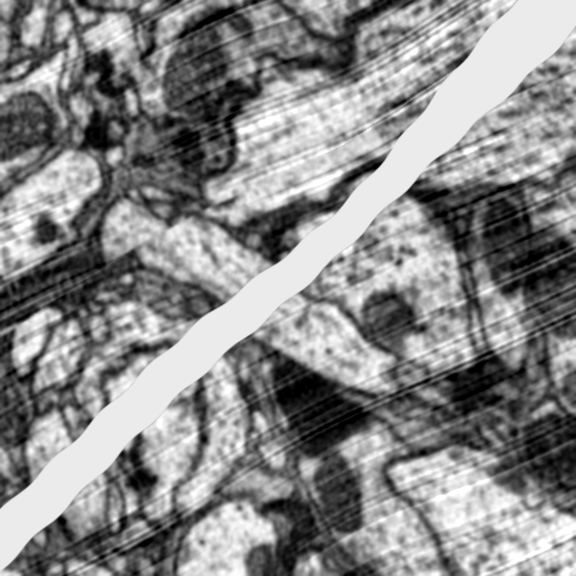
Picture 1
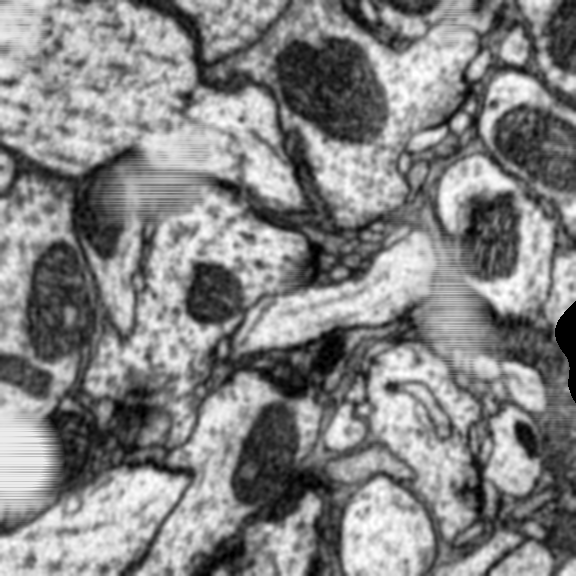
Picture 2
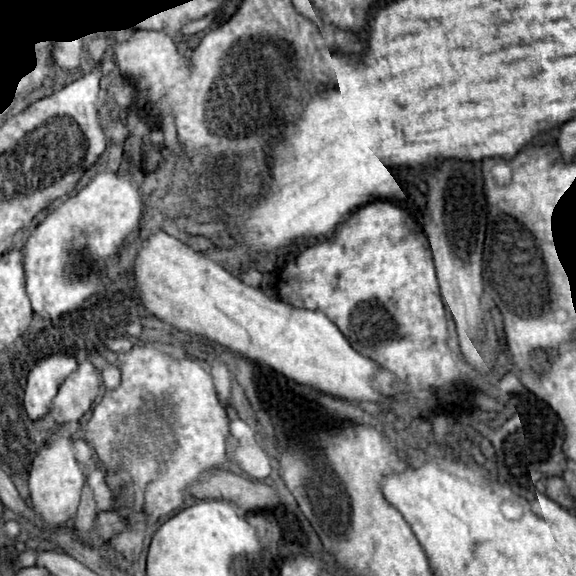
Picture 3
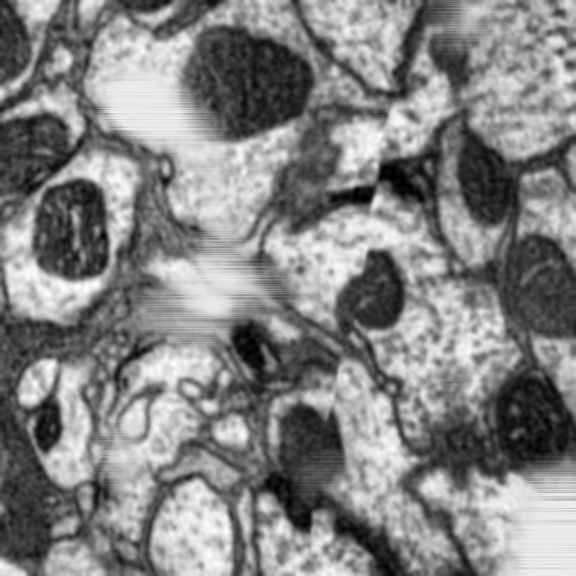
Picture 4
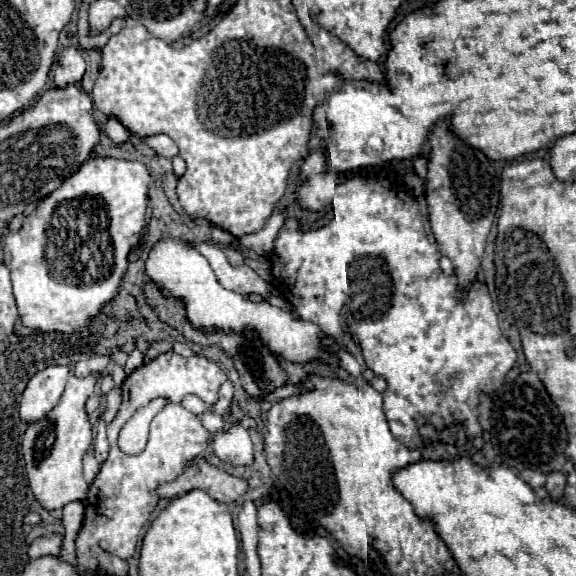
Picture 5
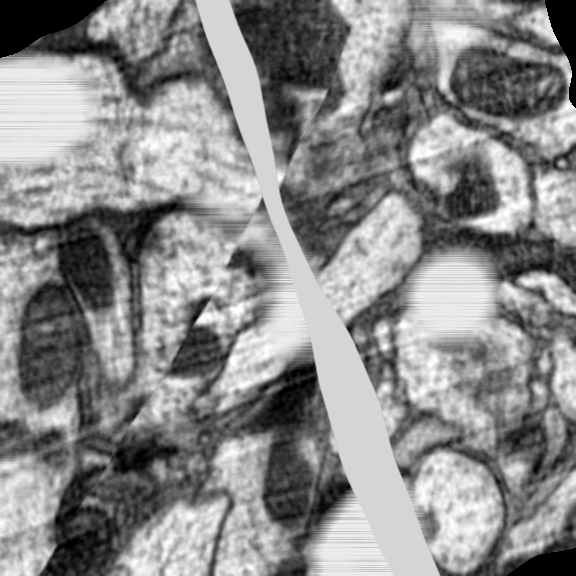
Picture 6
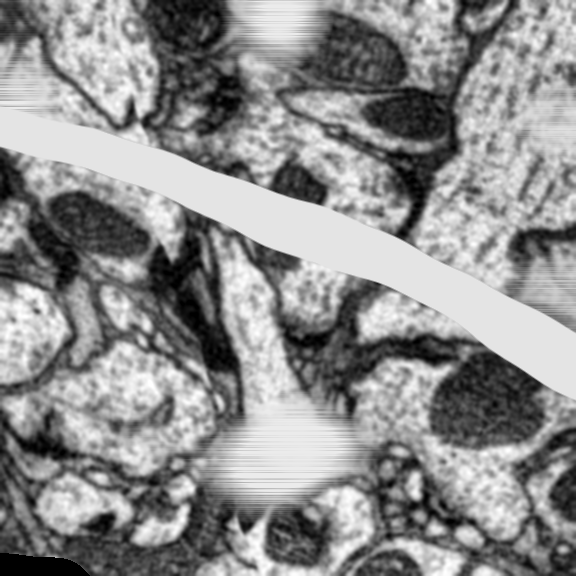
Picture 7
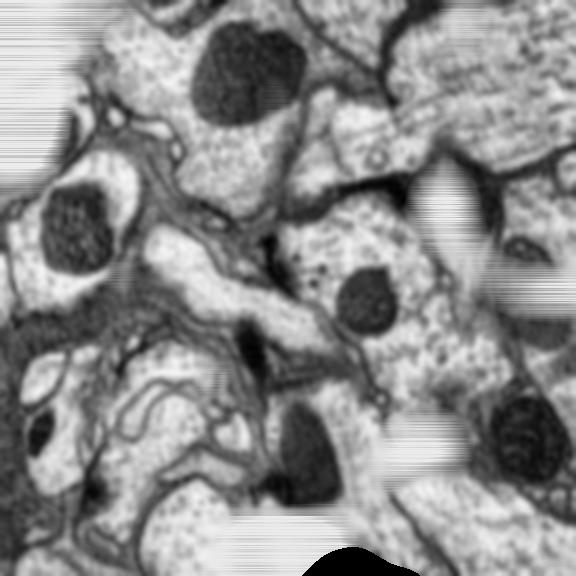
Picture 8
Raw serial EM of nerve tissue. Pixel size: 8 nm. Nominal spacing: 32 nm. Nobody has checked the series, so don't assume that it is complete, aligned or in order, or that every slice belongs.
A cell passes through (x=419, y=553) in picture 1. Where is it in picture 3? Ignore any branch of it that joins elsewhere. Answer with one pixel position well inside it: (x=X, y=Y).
(x=337, y=484)

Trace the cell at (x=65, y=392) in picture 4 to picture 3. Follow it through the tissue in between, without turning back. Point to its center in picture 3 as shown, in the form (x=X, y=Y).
(x=56, y=479)

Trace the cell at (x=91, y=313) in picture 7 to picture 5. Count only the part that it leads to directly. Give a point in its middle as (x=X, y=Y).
(x=224, y=487)

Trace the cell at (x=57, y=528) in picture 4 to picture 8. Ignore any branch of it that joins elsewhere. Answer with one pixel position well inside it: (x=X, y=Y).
(x=37, y=534)

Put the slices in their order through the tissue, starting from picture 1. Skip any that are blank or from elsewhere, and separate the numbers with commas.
1, 3, 6, 7, 2, 8, 5, 4

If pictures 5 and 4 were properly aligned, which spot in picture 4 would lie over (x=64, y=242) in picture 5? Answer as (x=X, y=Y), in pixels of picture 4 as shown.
(x=57, y=230)

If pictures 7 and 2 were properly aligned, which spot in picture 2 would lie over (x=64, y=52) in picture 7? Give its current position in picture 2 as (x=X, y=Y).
(x=129, y=553)

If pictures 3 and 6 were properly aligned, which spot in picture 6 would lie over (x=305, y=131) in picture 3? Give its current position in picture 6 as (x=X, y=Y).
(x=221, y=110)

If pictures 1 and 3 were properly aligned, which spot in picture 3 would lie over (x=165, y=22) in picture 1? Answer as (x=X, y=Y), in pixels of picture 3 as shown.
(x=209, y=43)

